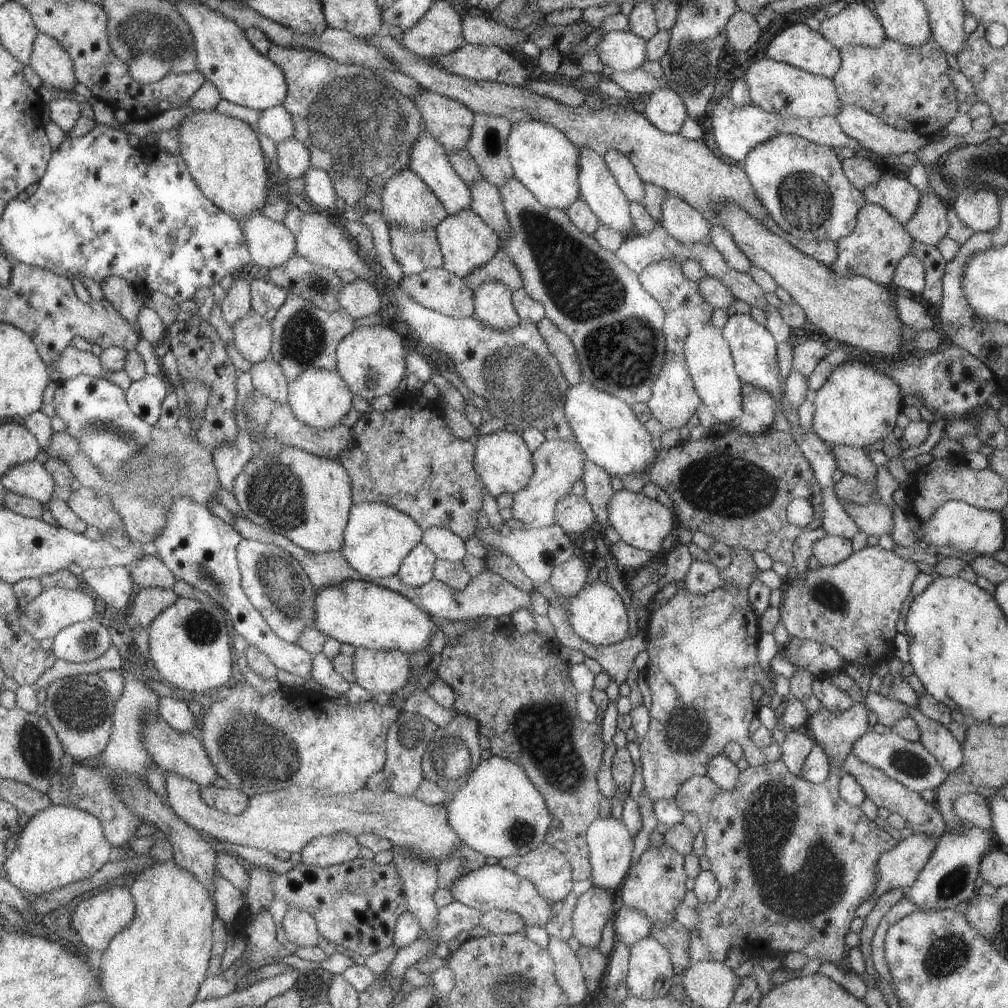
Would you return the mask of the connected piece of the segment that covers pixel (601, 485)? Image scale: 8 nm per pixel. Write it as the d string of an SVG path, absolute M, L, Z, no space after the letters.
M587 460L583 462L583 474L581 474L580 480L583 480L584 498L593 510L594 520L599 522L601 528L609 527L607 502L615 494L615 491L611 488L607 472Z

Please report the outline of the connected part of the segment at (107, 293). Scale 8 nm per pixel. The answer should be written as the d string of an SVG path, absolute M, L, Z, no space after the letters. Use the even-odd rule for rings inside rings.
M113 276L103 278L99 285L104 298L137 333L137 314L144 306L144 299L135 291L135 286Z

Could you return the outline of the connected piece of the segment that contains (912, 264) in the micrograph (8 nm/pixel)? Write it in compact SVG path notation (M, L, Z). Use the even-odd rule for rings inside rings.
M903 256L895 266L890 288L903 288L913 295L923 294L925 288L923 262L915 256Z

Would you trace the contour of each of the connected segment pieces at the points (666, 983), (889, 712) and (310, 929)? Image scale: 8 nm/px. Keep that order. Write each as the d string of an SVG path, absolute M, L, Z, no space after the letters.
M650 935L637 940L630 948L628 974L625 980L626 994L639 1000L651 1000L665 997L667 990L676 984L675 975L667 950Z
M868 690L864 696L865 706L877 718L877 723L883 725L886 728L891 728L897 720L908 717L909 706L893 700L888 692L882 692L875 694L871 690Z
M288 907L281 923L287 940L296 948L317 946L317 941L321 939L315 920L304 910Z

